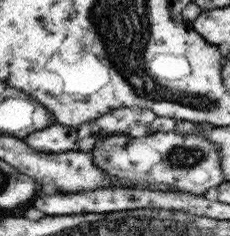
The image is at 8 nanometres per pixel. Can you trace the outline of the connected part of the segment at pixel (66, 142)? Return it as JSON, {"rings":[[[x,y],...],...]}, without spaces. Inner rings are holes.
{"rings":[[[52,124],[37,132],[31,133],[25,141],[37,152],[63,153],[77,149],[76,142],[78,128]]]}

